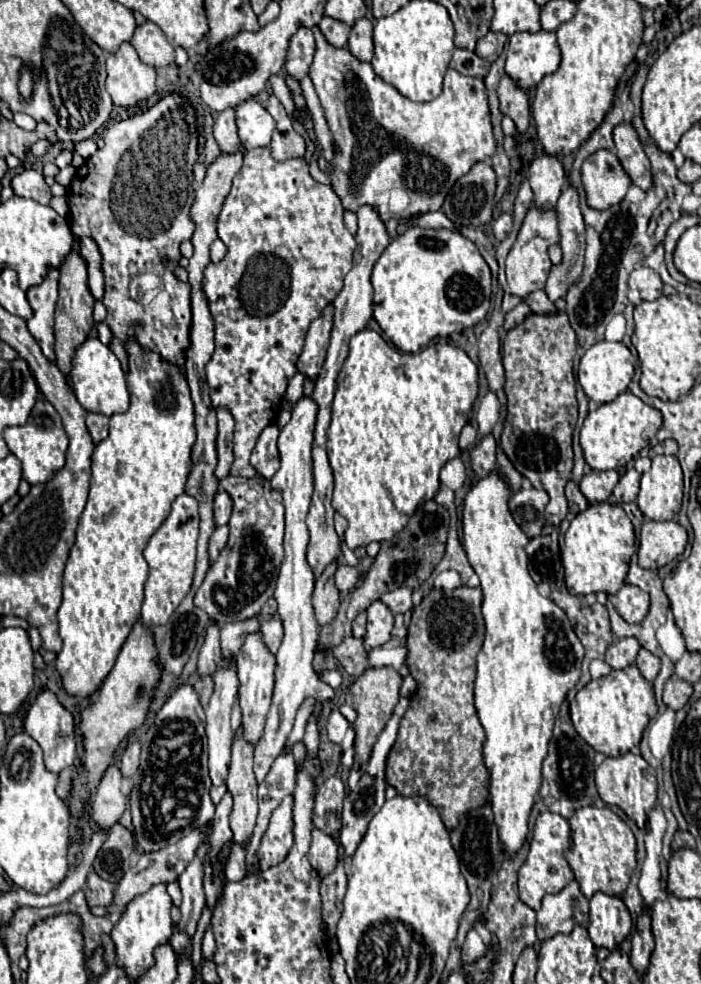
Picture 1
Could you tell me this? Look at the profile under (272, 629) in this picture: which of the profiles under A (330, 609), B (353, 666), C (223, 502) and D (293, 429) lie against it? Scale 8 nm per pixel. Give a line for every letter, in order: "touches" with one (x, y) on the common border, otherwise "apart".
A: apart
B: apart
C: apart
D: touches (283, 633)

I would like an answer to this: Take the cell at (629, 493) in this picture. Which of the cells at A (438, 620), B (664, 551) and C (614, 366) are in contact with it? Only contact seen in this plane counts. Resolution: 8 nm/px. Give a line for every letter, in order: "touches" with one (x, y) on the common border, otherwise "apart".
A: apart
B: apart
C: apart

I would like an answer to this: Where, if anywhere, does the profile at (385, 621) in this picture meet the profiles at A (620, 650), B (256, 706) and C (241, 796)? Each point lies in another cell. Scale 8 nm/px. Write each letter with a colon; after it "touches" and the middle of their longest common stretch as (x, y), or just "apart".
A: apart
B: apart
C: apart

